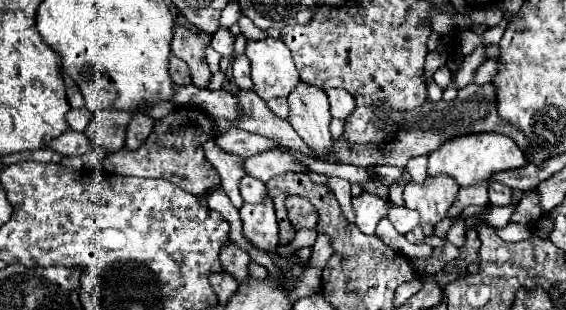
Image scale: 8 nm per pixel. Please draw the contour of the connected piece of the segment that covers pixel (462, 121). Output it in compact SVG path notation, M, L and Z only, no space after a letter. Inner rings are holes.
M472 82L464 86L462 90L458 90L458 96L450 102L444 102L444 100L436 104L426 102L422 108L410 110L406 114L406 124L402 124L402 132L398 132L398 140L394 140L394 144L390 144L386 152L366 152L366 148L346 148L346 144L342 144L342 138L338 138L334 144L334 156L338 158L338 162L356 164L364 168L376 166L376 164L390 164L390 166L404 168L406 162L414 156L422 156L422 154L428 156L452 138L466 136L466 134L478 134L478 132L500 132L500 134L514 138L520 144L520 148L526 148L526 136L522 136L522 132L518 132L514 126L500 120L498 102L496 102L496 86L492 82L488 84Z

